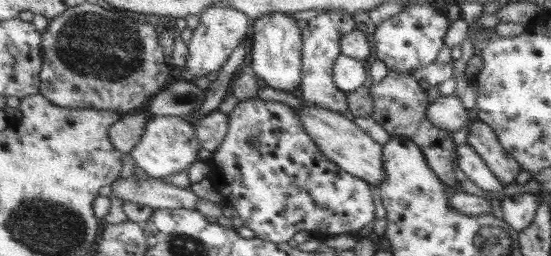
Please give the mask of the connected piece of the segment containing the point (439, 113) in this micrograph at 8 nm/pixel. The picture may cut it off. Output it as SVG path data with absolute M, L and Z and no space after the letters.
M439 96L429 108L427 108L427 120L439 128L445 130L449 134L453 132L461 132L467 128L471 128L471 120L469 120L469 110L465 110L463 102L457 96Z

